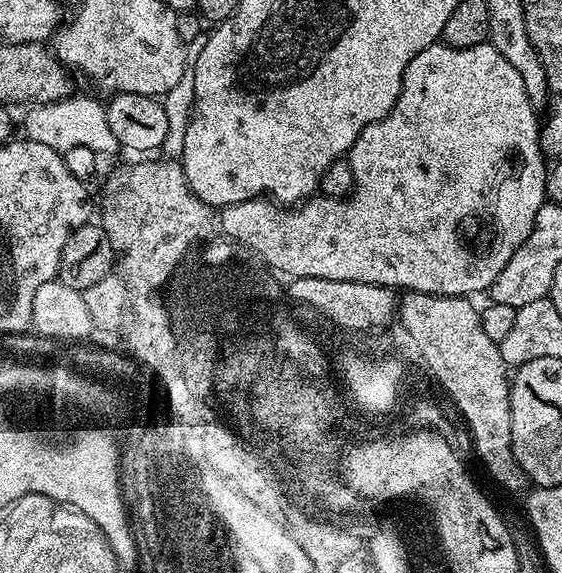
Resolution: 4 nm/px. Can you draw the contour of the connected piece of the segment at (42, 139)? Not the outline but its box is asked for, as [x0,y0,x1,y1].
[24,96,121,156]

